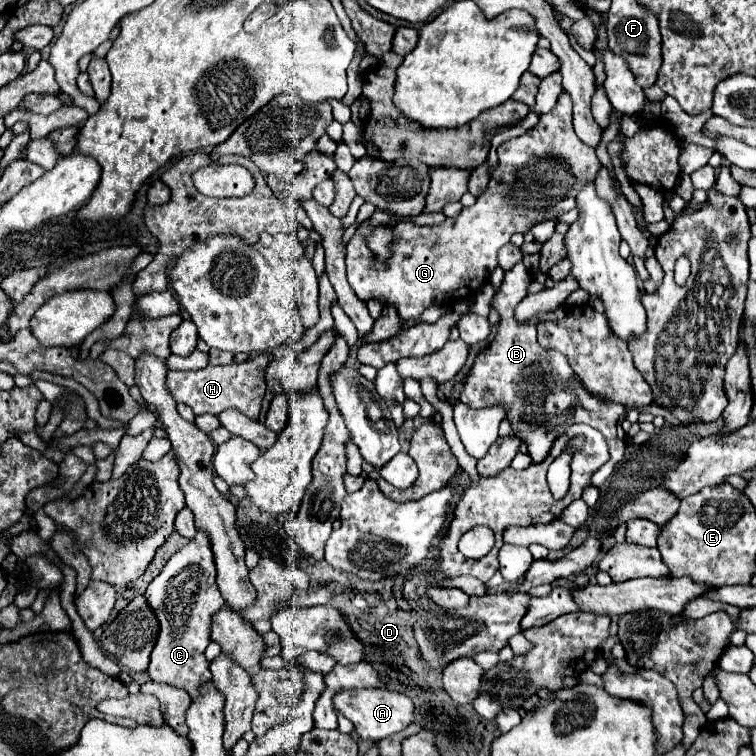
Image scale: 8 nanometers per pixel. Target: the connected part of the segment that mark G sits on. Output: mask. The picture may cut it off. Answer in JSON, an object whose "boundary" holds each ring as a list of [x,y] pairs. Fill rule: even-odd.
{"boundary":[[[561,94],[557,100],[557,106],[539,118],[539,122],[533,126],[531,132],[525,132],[519,138],[507,140],[497,148],[499,166],[495,168],[491,182],[487,190],[477,198],[477,202],[469,208],[463,208],[459,216],[445,218],[441,226],[415,226],[411,222],[395,224],[395,242],[393,242],[393,256],[385,266],[373,268],[373,254],[365,246],[365,234],[361,232],[373,232],[369,222],[359,224],[357,234],[347,244],[347,278],[351,288],[361,300],[367,298],[381,298],[387,304],[395,304],[403,320],[417,320],[429,306],[445,306],[451,304],[457,296],[457,300],[471,298],[477,294],[477,290],[489,280],[491,272],[497,268],[497,250],[509,242],[509,238],[515,232],[529,232],[537,222],[545,222],[551,218],[557,218],[571,208],[575,208],[575,198],[581,192],[581,188],[595,180],[597,170],[601,168],[599,158],[595,156],[595,150],[589,150],[577,134],[573,132],[573,110],[571,110],[571,98],[569,94]]]}

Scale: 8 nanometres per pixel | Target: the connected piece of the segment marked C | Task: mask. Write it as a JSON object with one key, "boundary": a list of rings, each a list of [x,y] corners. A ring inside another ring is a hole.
{"boundary":[[[197,530],[193,542],[167,560],[161,574],[149,582],[145,596],[161,624],[147,672],[153,682],[183,688],[191,698],[195,698],[197,686],[211,678],[209,662],[205,660],[205,648],[211,642],[211,616],[225,606],[225,600],[215,584],[215,560],[211,544],[203,530]]]}

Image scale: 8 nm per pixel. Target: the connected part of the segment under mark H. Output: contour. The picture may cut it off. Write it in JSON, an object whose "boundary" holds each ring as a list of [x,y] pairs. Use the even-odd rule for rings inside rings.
{"boundary":[[[261,352],[245,362],[227,364],[227,366],[205,366],[195,372],[177,372],[171,370],[167,374],[167,388],[175,402],[183,402],[191,406],[191,410],[199,414],[221,414],[223,410],[239,410],[251,420],[259,420],[261,400],[265,394],[265,368],[273,360],[271,352]]]}

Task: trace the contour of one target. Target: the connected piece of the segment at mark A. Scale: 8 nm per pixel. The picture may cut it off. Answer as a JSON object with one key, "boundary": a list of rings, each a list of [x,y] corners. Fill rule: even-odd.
{"boundary":[[[387,688],[339,690],[333,696],[333,708],[337,714],[343,714],[347,720],[351,720],[357,736],[367,742],[379,742],[391,734],[397,734],[397,732],[405,730],[415,720],[413,702],[405,694],[387,690]]]}

